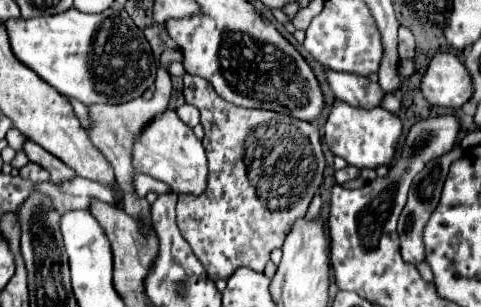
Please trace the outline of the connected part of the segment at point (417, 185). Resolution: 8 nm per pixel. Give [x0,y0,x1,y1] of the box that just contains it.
[398,146,464,264]

